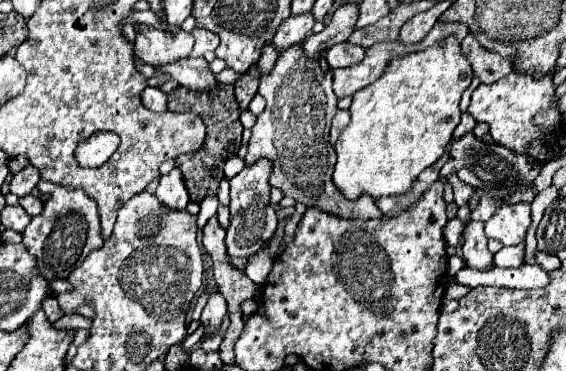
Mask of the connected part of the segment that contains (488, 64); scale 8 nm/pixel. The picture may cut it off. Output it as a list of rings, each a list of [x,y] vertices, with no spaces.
[[[468,33],[462,39],[462,51],[464,55],[468,55],[474,75],[482,83],[496,83],[498,79],[512,73],[512,57],[502,57],[498,53],[484,49],[472,33]]]

